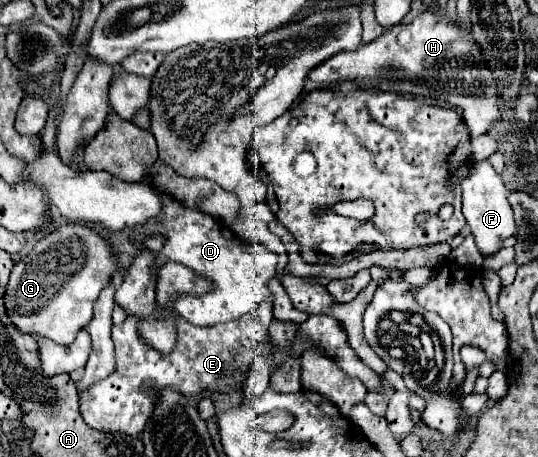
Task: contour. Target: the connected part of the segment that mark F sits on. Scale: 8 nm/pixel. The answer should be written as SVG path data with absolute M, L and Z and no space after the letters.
M488 160L476 162L470 168L470 174L460 182L460 186L462 186L462 214L466 218L466 224L476 240L478 250L484 256L490 256L500 250L500 242L504 238L514 234L514 216L512 216L512 208L506 200L508 190Z

